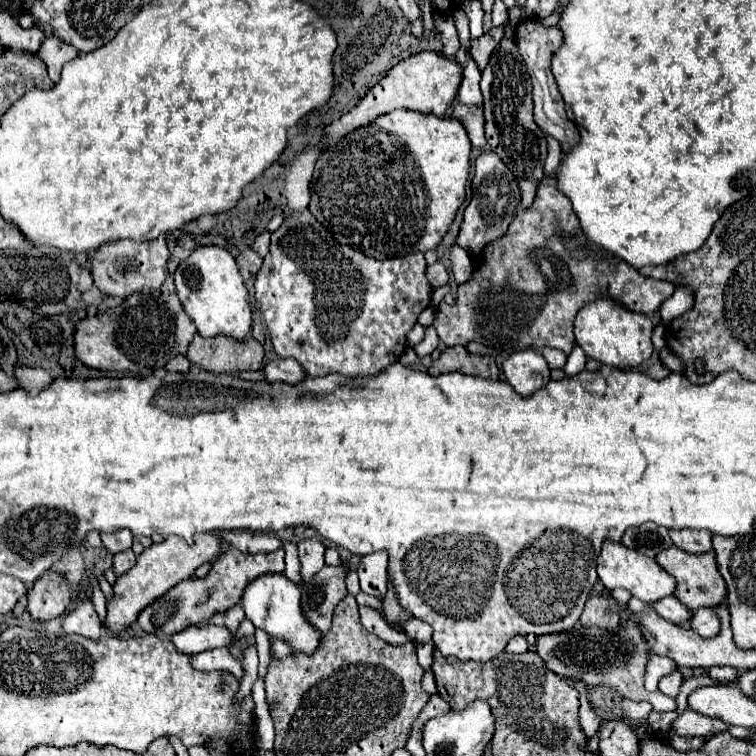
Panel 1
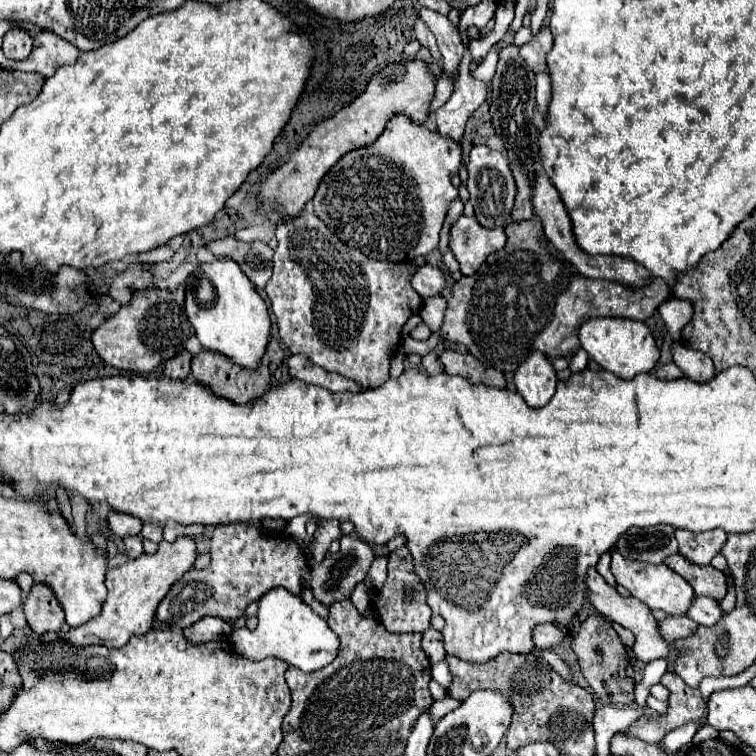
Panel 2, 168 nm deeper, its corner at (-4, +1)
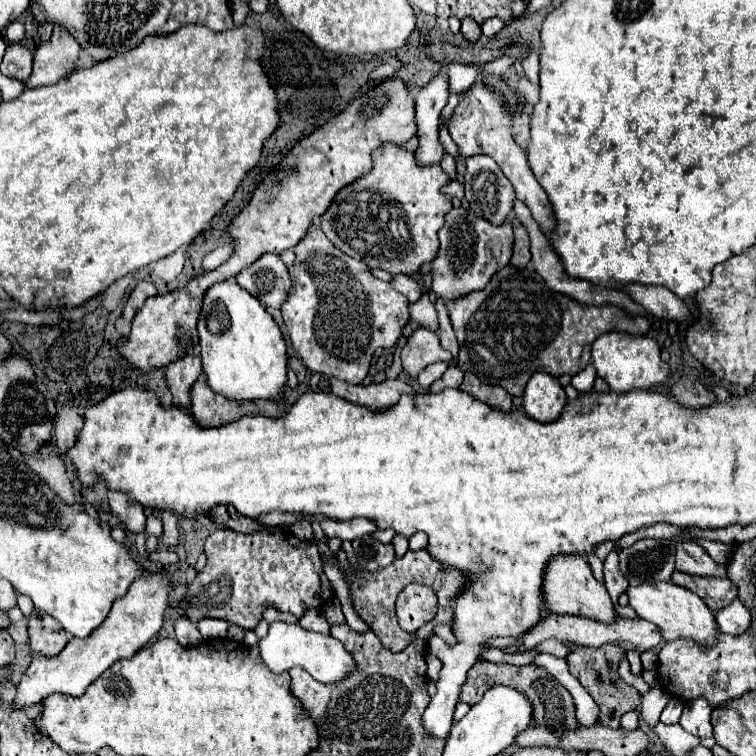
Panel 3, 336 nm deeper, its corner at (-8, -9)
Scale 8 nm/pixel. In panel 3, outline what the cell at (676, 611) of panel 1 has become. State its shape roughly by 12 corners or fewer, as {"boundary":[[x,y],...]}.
{"boundary":[[737,598],[715,614],[719,630],[743,634],[751,624],[747,606]]}

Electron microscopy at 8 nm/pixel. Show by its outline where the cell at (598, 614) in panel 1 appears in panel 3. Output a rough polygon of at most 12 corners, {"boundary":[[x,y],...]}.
{"boundary":[[575,648],[569,672],[617,728],[641,696],[619,674],[623,648]]}

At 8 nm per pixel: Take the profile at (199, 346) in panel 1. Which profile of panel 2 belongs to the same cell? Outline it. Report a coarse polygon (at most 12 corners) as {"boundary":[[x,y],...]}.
{"boundary":[[211,350],[193,356],[191,374],[237,404],[261,396],[271,374]]}

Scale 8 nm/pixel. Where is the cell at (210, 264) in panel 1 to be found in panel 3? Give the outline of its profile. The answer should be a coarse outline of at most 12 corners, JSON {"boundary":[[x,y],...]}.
{"boundary":[[235,280],[199,318],[209,388],[277,400],[287,346]]}

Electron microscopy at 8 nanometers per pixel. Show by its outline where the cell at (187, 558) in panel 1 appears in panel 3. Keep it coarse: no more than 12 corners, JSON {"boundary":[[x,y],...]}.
{"boundary":[[135,580],[87,638],[35,656],[13,708],[83,696],[161,628],[171,582]]}

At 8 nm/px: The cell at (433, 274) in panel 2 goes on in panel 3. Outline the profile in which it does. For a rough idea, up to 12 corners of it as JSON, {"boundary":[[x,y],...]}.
{"boundary":[[395,276],[393,288],[409,302],[421,298],[421,286],[409,276]]}

